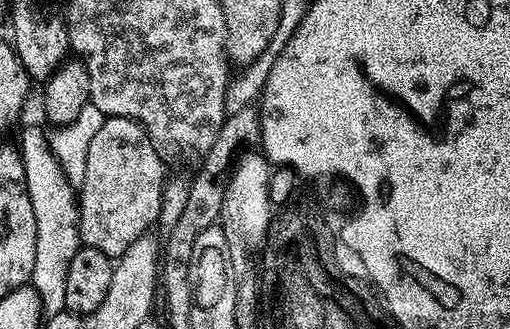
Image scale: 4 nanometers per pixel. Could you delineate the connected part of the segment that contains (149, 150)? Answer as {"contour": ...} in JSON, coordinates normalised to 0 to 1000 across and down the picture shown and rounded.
{"contour":[[[222,350],[206,359],[200,392],[184,404],[176,453],[169,465],[169,526],[165,547],[153,559],[153,626],[157,635],[157,736],[167,751],[182,751],[216,781],[231,781],[271,733],[290,699],[296,678],[314,663],[314,623],[325,529],[325,486],[312,471],[282,401],[276,374],[261,362]]]}

